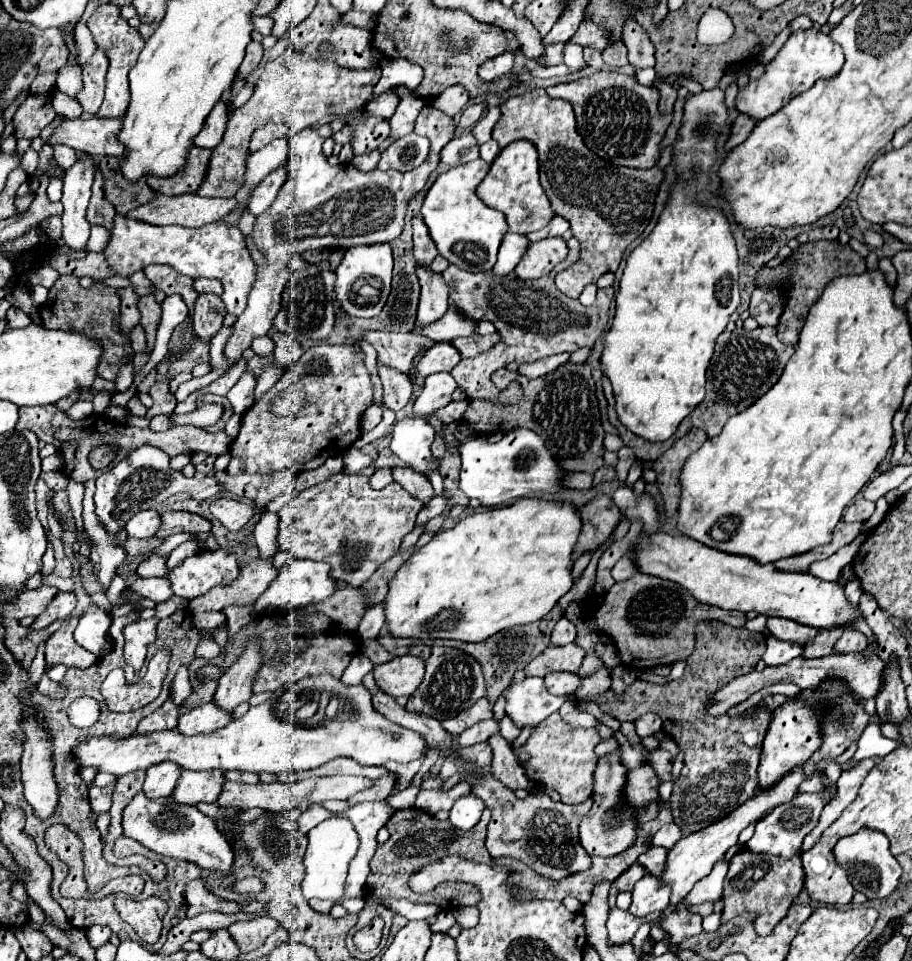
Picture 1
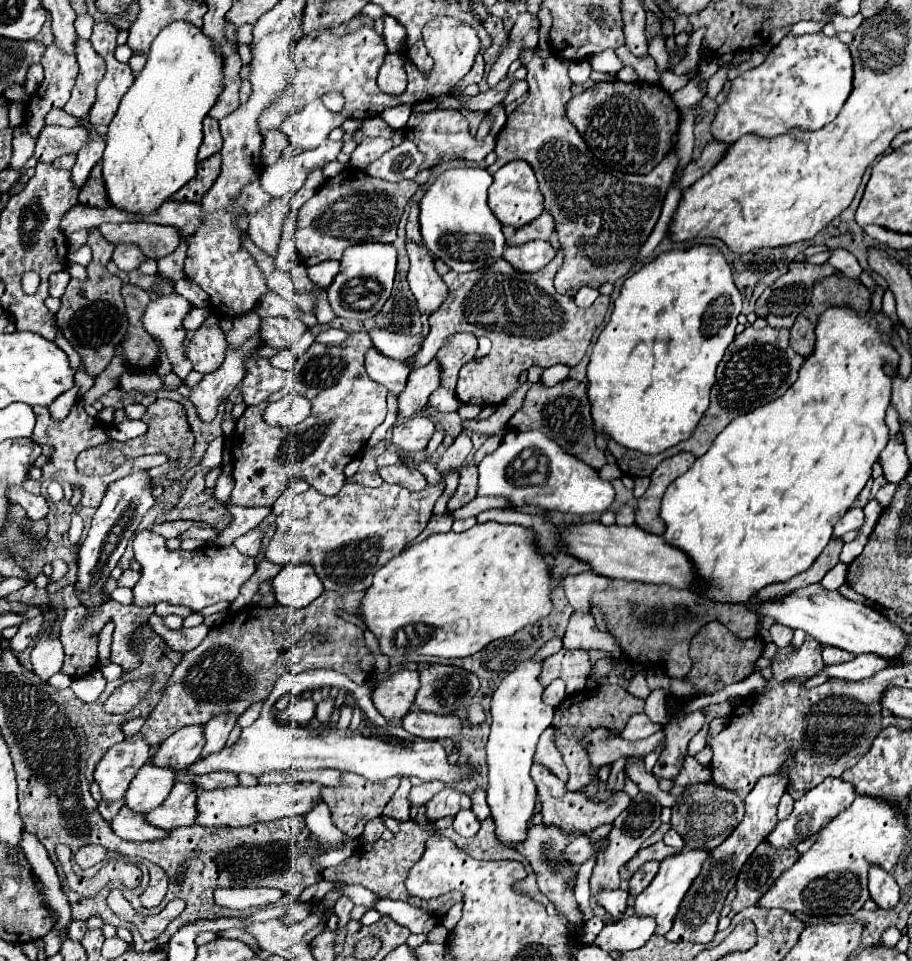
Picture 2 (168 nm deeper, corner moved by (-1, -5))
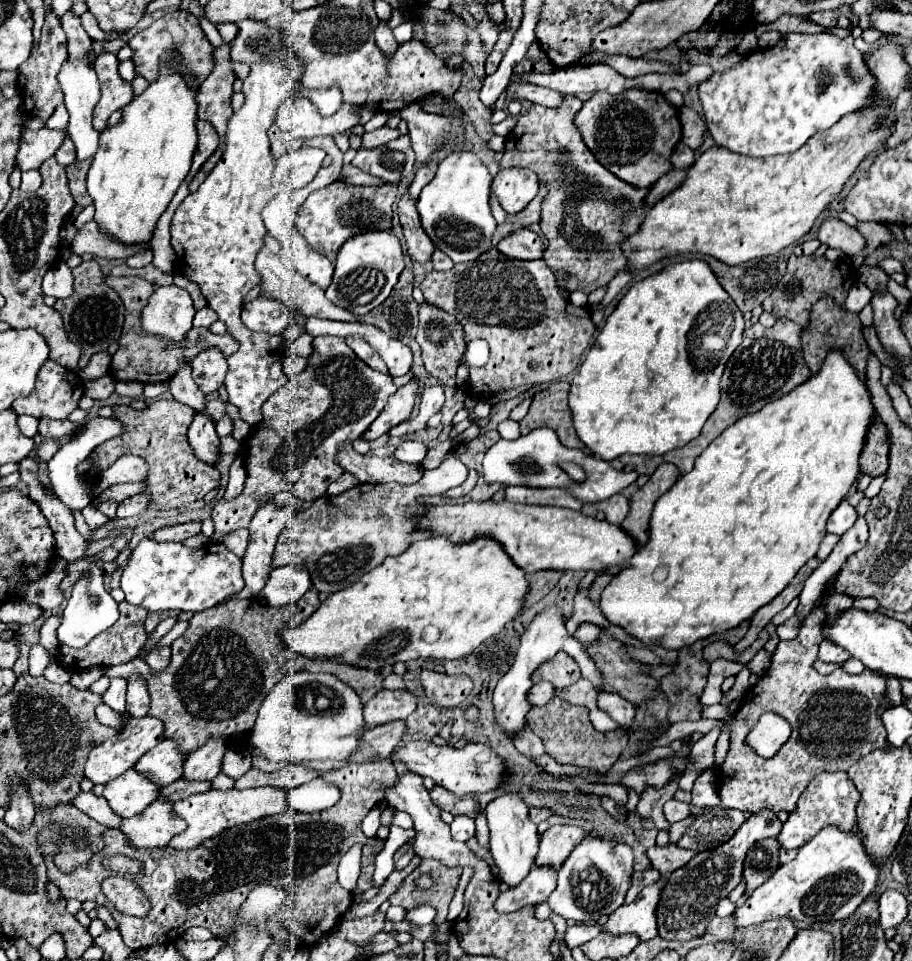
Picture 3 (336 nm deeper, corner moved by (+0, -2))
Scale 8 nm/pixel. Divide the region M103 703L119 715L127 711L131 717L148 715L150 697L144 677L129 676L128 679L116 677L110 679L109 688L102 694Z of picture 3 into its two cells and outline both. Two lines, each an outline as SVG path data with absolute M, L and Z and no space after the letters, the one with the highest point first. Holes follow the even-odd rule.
M132 675L128 678L126 693L126 711L131 717L140 718L148 715L150 697L144 677Z
M116 677L110 679L109 688L102 694L103 703L119 715L126 711L126 693L128 679Z

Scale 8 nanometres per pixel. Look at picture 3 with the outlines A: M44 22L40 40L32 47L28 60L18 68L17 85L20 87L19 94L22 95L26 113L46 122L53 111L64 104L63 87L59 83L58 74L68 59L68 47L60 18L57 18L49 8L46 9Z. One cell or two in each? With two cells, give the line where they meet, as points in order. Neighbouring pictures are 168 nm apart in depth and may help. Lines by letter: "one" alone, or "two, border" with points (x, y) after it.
A: one

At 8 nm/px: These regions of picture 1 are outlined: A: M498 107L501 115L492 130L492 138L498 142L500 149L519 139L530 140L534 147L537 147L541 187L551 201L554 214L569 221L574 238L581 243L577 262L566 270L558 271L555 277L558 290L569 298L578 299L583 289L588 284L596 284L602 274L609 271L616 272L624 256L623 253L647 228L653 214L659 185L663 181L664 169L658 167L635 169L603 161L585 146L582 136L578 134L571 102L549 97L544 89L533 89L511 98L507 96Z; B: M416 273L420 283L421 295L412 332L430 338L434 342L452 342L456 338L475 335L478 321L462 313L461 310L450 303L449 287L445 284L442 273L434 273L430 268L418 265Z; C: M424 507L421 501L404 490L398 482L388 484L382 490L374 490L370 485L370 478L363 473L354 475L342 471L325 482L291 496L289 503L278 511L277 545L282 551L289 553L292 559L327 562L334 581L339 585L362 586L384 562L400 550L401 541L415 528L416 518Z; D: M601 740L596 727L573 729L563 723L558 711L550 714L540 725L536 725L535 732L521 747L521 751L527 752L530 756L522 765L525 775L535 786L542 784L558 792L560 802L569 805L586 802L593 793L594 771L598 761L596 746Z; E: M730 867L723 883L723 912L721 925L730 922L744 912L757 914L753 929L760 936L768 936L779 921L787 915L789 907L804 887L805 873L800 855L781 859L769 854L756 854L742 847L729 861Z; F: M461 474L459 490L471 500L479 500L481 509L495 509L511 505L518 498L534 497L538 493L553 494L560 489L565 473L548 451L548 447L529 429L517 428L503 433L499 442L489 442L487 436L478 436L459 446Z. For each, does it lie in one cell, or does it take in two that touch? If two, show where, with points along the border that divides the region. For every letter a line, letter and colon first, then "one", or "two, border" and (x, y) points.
A: one
B: two, border (450, 303), (439, 319), (426, 326), (414, 327)
C: one
D: one
E: one
F: one

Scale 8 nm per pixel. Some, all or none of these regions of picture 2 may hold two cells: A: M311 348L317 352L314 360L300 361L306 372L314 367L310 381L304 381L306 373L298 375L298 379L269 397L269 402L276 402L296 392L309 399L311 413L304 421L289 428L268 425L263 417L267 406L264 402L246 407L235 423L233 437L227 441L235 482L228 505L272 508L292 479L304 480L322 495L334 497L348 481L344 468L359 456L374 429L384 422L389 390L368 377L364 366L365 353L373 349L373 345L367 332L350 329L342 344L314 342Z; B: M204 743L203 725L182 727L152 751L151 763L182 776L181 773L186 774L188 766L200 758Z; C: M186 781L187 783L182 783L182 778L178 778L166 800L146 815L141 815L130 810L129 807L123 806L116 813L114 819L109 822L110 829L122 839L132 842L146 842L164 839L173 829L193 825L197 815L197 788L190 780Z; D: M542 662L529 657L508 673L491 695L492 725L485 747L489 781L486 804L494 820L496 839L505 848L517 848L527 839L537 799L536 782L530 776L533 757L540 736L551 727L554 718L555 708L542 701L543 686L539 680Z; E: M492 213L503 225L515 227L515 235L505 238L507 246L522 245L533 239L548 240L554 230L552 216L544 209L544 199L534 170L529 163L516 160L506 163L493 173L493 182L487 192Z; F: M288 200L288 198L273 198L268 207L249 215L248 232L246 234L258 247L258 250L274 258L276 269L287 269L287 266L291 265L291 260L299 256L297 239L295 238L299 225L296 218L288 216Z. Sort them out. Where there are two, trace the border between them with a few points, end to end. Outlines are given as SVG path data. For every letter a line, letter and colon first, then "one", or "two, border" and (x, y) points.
A: one
B: one
C: two, border (144, 815), (143, 818), (149, 824), (168, 831)
D: one
E: two, border (544, 209), (532, 221), (515, 229)
F: two, border (288, 216), (281, 225), (280, 239), (275, 257)

